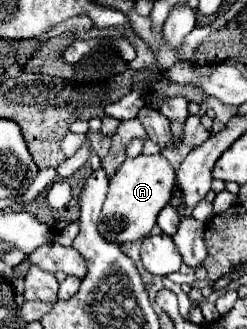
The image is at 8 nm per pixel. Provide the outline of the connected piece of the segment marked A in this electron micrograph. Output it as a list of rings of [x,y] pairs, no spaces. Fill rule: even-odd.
[[[140,154],[136,158],[126,158],[110,178],[108,196],[100,214],[102,236],[116,244],[144,240],[156,224],[160,210],[170,202],[174,180],[174,168],[162,154]]]

